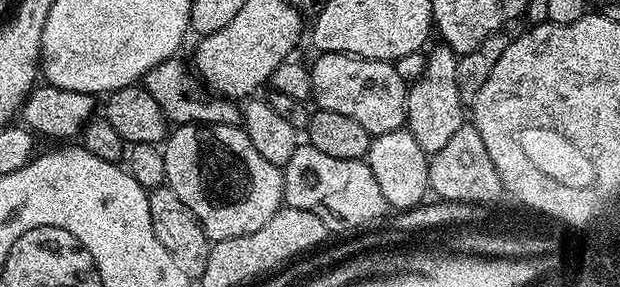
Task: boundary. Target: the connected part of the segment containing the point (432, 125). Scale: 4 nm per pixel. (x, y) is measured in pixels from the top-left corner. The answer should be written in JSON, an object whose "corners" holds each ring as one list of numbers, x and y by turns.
{"corners":[[437,45,432,52,427,52,425,61,425,71,414,80,411,80,408,88,408,122,406,129,414,137,414,141,418,141,418,145,422,145,425,153,434,153,438,149,442,149,442,145,446,145,446,141,450,141,450,137,454,137,454,133,458,133,458,129,466,122,466,103,460,97,458,89,458,81,456,80,456,61,457,54,451,51,449,47]]}

